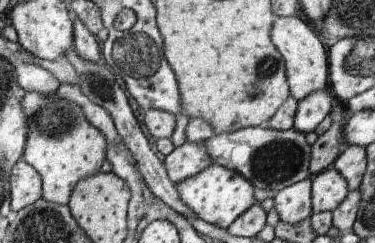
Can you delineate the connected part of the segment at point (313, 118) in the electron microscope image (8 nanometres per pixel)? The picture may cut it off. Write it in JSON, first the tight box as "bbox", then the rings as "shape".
{"bbox":[293,89,333,134],"shape":[[[322,89],[297,101],[293,128],[304,134],[314,131],[315,126],[318,126],[331,111],[333,97],[327,89]]]}

